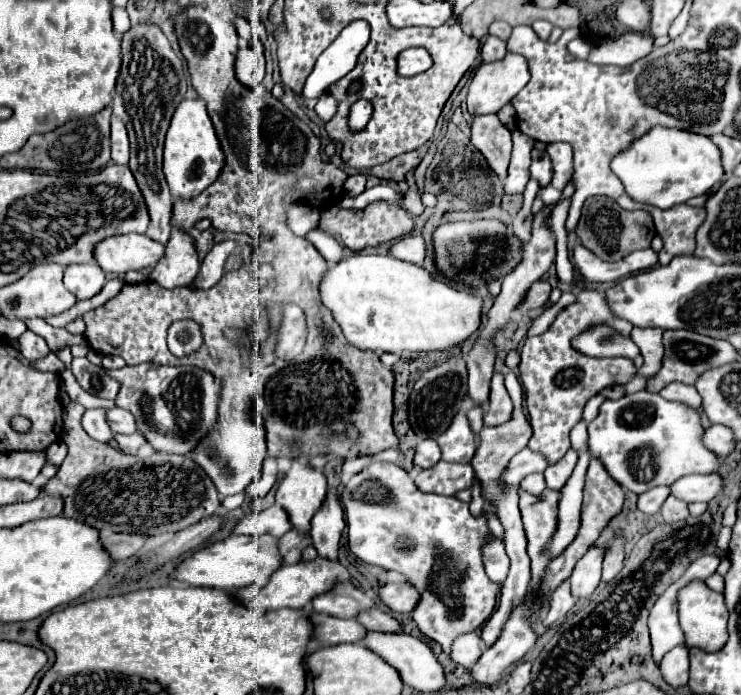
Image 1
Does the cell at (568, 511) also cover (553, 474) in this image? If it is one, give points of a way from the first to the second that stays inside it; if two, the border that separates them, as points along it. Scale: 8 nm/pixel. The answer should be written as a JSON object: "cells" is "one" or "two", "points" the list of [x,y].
{"cells":"two","points":[[560,491],[569,480],[571,473],[573,473],[579,453]]}

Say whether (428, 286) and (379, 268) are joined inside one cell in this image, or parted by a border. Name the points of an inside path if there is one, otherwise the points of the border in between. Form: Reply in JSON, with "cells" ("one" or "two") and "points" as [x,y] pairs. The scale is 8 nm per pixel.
{"cells":"one","points":[[404,277]]}

